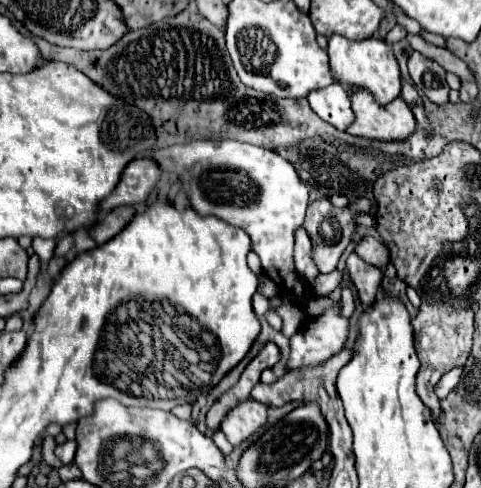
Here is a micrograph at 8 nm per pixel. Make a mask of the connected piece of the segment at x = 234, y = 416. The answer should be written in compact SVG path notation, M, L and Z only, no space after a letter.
M254 399L240 401L234 409L226 413L220 423L220 429L232 445L240 445L266 423L266 409L268 407Z

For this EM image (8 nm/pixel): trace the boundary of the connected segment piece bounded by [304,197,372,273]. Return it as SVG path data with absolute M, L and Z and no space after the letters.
M322 197L314 203L308 205L308 213L306 213L306 221L304 221L304 229L312 239L312 247L314 247L314 261L320 269L320 273L332 273L340 261L340 255L344 253L344 249L350 245L352 237L354 237L354 229L356 229L356 217L370 213L372 209L372 201L366 197L354 199L348 207L334 207L330 203L330 199Z

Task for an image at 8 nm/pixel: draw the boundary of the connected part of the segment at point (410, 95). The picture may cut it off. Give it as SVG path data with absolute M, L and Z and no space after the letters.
M408 83L402 85L402 99L408 103L408 105L422 105L422 97L416 93L416 89Z

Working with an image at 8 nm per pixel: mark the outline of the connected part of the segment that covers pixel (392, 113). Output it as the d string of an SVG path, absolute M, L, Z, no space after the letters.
M354 89L350 97L356 115L354 123L348 127L350 135L372 141L406 141L414 133L416 119L412 109L400 97L386 107L364 89Z

